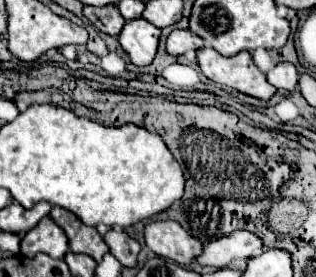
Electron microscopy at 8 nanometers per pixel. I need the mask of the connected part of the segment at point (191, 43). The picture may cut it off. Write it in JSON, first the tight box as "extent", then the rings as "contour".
{"extent":[166,30,204,56],"contour":[[[172,30],[170,36],[166,38],[166,50],[172,56],[180,56],[188,50],[198,50],[202,46],[204,46],[204,40],[190,30]]]}

